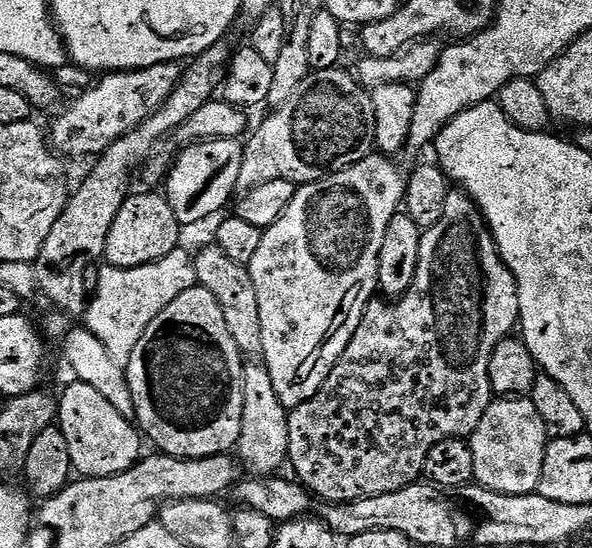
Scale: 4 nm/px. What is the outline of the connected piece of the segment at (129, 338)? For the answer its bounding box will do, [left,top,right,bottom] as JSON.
[85,247,198,363]

